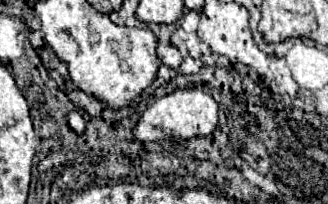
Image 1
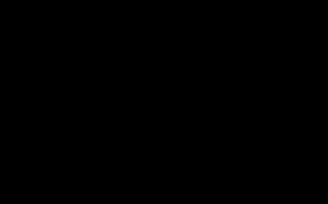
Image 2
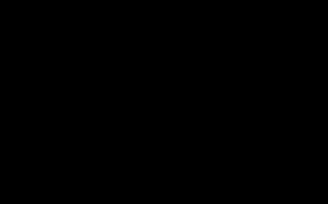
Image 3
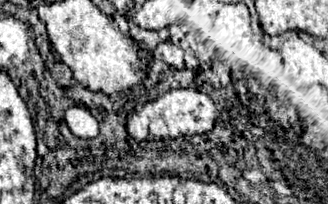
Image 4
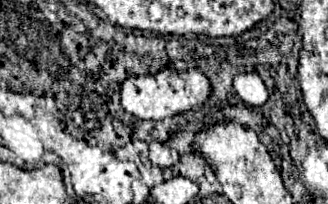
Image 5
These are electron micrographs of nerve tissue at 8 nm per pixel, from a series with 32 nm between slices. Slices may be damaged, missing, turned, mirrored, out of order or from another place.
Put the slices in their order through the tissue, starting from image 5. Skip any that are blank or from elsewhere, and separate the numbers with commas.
5, 4, 1

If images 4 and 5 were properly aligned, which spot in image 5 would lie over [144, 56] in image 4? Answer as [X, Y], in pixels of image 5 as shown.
[187, 152]

